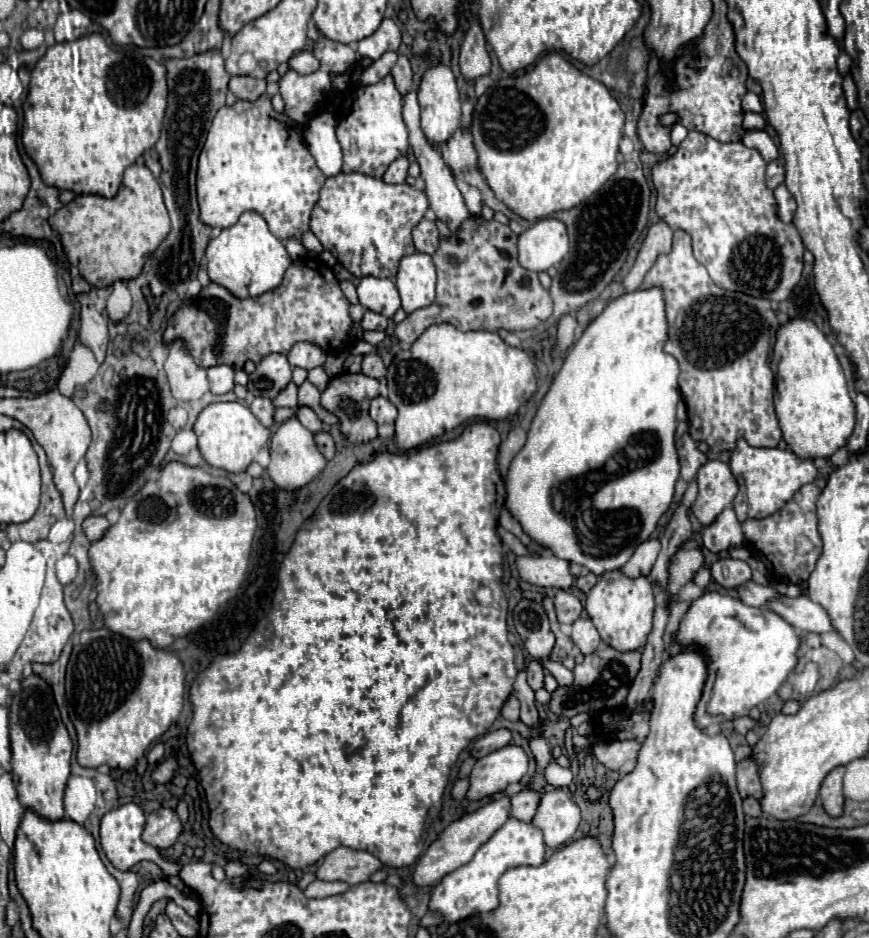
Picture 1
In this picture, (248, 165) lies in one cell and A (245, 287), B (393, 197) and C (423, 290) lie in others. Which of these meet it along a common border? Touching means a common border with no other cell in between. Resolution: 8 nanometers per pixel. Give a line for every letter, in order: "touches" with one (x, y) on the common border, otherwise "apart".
A: touches (263, 220)
B: touches (315, 203)
C: apart

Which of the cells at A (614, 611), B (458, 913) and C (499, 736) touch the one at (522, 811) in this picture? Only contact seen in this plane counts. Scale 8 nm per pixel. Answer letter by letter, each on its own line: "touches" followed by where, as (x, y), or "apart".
A: apart
B: touches (520, 820)
C: apart

